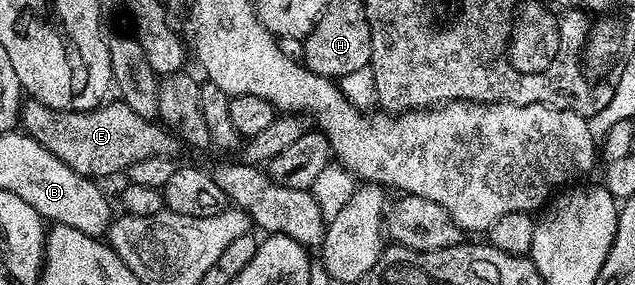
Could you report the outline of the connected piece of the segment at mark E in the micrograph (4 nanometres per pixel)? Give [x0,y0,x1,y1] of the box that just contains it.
[19,99,177,177]

